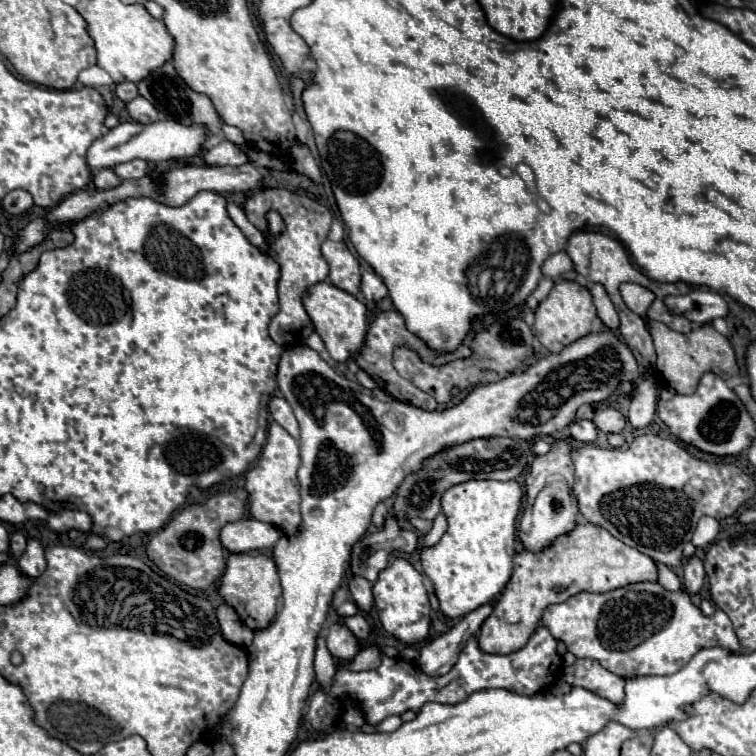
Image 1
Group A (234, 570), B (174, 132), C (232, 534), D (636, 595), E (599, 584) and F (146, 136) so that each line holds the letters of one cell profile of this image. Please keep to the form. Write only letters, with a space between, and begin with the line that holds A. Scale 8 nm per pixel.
A
B F
C
D
E

